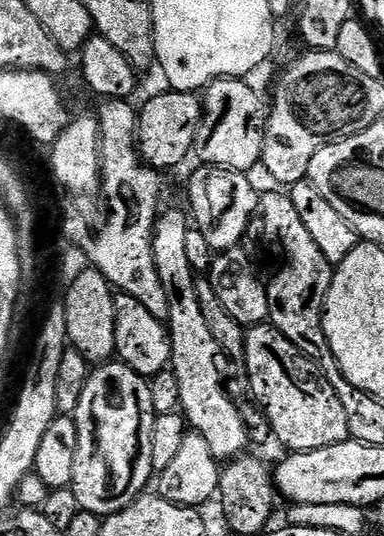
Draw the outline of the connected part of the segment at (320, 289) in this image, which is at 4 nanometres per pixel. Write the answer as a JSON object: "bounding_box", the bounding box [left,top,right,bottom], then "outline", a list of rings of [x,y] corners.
{"bounding_box":[261,191,336,369],"outline":[[[264,191],[261,196],[261,220],[267,232],[275,232],[283,252],[287,255],[287,265],[267,284],[269,294],[270,323],[285,334],[293,346],[297,346],[313,360],[318,360],[324,369],[336,367],[335,355],[323,329],[323,305],[327,303],[329,286],[333,275],[333,266],[321,254],[317,242],[313,242],[309,229],[293,206],[290,195]]]}

